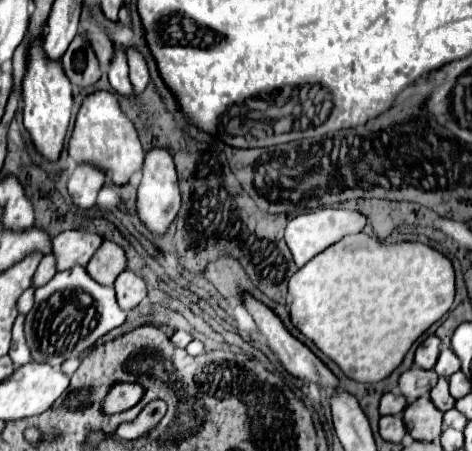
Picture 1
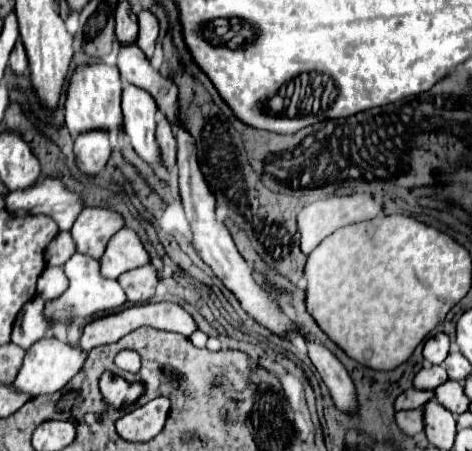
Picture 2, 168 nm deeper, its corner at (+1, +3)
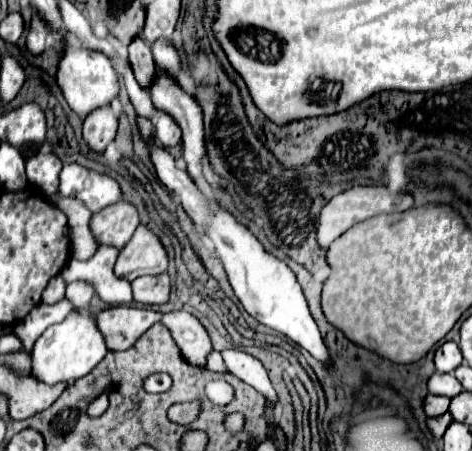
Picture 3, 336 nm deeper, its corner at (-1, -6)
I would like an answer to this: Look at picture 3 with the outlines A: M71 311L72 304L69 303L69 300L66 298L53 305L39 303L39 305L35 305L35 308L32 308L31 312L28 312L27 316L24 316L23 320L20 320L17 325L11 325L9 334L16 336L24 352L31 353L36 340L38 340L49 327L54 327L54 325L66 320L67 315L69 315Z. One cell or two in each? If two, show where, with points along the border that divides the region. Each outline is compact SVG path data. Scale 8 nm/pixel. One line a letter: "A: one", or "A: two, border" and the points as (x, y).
A: one

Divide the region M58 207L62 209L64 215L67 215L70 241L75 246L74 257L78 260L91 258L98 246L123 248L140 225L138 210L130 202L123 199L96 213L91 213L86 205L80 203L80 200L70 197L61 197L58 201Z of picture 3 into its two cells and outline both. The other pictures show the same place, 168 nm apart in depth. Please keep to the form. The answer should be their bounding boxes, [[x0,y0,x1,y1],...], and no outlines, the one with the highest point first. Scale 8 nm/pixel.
[[58,197,98,260],[89,199,140,248]]

